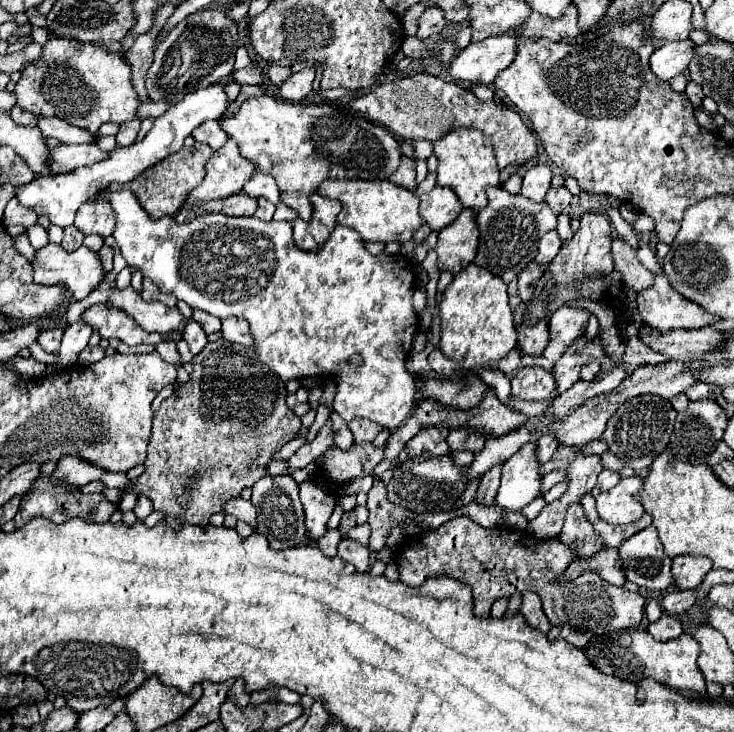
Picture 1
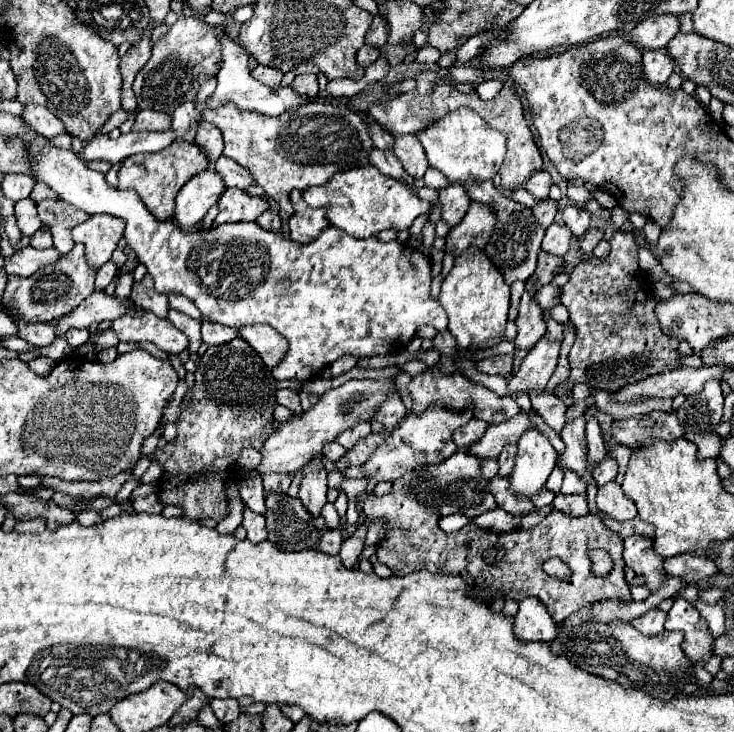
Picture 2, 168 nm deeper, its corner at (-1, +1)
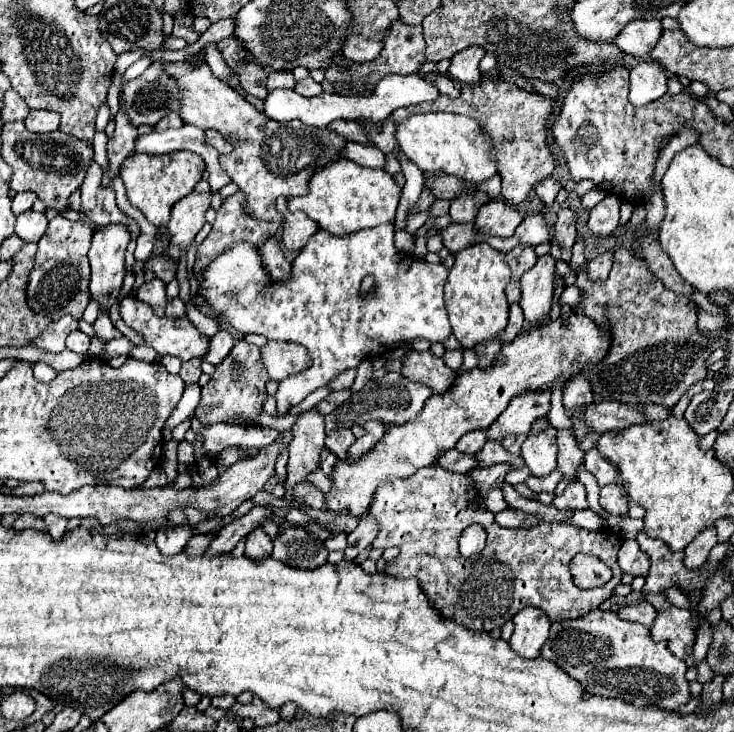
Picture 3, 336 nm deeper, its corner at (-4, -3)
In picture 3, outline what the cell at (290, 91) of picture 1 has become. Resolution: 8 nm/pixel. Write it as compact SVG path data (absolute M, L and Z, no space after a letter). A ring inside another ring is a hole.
M307 77L307 79L303 79L303 81L297 81L297 83L295 83L295 91L297 91L299 95L303 95L303 97L315 97L315 95L321 95L321 93L323 93L321 85L315 83L311 77Z

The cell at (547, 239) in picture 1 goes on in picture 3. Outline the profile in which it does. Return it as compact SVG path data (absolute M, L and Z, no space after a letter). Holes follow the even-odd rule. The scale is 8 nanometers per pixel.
M559 209L557 223L555 223L555 241L561 249L571 249L575 243L575 221L577 215L571 209Z

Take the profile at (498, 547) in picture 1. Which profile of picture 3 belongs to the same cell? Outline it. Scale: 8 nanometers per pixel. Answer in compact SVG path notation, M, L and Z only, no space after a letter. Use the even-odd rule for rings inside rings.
M439 465L419 469L415 475L407 479L397 481L385 481L385 485L379 485L373 503L367 511L367 517L375 519L379 525L379 535L375 537L371 547L399 547L401 553L393 561L387 563L385 573L393 577L415 577L425 589L429 601L445 615L453 617L459 623L465 623L469 629L479 631L493 631L495 627L501 627L505 621L509 621L517 611L523 607L539 607L543 609L551 621L567 621L567 619L579 619L587 615L589 611L597 609L605 599L613 595L613 589L621 581L623 573L617 565L617 551L621 547L621 539L611 529L599 529L589 531L581 527L573 527L567 523L545 523L541 521L535 527L529 529L507 529L501 527L495 521L493 513L485 513L485 509L469 509L469 477L461 473L447 471ZM479 523L487 531L487 545L485 549L475 555L471 561L463 559L459 555L459 535L465 527ZM577 553L591 553L605 561L613 569L613 579L597 589L579 589L573 583L573 577L569 573L569 561Z

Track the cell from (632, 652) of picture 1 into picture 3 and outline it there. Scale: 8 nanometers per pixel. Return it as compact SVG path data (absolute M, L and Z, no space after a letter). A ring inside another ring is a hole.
M589 611L585 617L573 619L573 621L563 621L563 623L553 623L549 639L541 651L541 655L555 665L559 665L567 675L577 679L589 695L603 695L603 697L621 697L627 701L633 701L639 707L645 705L657 705L669 711L677 711L687 701L691 699L689 693L689 681L685 677L687 665L677 659L669 651L667 641L653 641L649 629L645 625L633 625L623 619L619 619L617 613L613 611Z

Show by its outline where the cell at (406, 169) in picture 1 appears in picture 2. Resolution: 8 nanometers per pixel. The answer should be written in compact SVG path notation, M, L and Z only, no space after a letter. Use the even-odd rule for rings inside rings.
M372 149L370 151L370 163L374 167L378 167L384 175L388 177L394 177L394 179L402 179L406 175L402 163L398 161L398 157L388 149L388 151L382 151L382 149Z

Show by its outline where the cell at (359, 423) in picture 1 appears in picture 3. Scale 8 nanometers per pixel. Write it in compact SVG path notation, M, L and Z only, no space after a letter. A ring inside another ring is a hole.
M341 429L341 431L333 431L333 433L327 435L325 447L331 449L343 461L353 443L355 443L355 435L351 433L351 429Z

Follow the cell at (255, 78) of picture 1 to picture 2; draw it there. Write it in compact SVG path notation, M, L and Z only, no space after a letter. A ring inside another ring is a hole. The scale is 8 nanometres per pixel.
M258 65L258 67L252 69L252 77L258 79L258 81L262 81L268 87L278 87L280 81L282 81L282 77L284 77L284 73L280 69L274 69L274 67Z

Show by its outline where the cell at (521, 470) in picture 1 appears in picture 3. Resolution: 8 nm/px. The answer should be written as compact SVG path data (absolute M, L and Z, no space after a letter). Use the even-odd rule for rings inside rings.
M555 429L529 435L521 447L521 457L525 465L531 469L535 477L547 477L557 467L557 445L555 445Z

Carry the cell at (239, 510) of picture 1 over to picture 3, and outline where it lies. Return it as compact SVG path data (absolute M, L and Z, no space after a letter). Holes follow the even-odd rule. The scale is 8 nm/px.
M257 527L255 531L251 531L247 535L247 547L245 547L245 555L251 559L263 559L265 555L269 555L273 549L271 537L263 531L263 527Z

